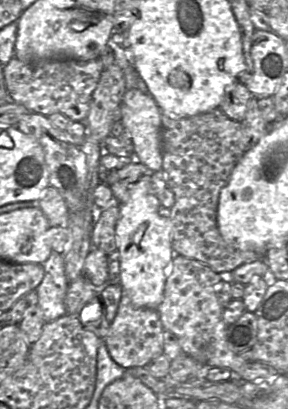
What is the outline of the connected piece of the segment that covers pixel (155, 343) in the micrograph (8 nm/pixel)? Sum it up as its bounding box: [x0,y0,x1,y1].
[104,293,163,369]

